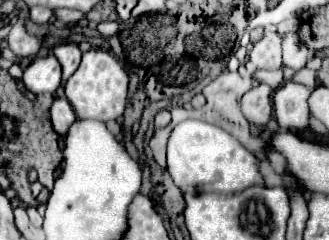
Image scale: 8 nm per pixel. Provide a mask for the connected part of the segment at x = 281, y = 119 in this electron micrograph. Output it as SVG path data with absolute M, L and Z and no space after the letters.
M286 82L274 92L274 116L280 126L290 130L304 130L308 128L310 108L308 98L312 88L298 82Z

